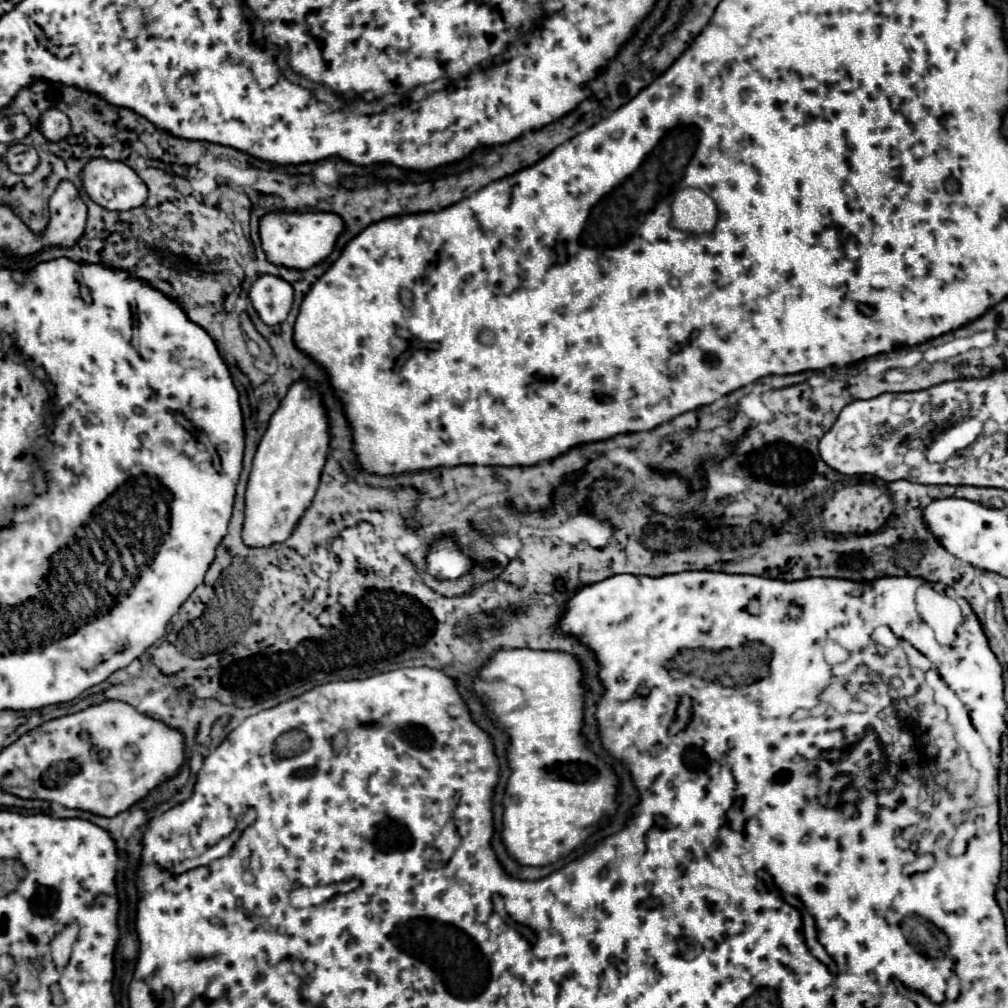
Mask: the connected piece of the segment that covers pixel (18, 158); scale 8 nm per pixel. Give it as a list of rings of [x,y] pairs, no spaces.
[[[14,144],[6,152],[6,162],[12,172],[16,174],[28,174],[38,166],[38,154],[32,146],[26,144]]]

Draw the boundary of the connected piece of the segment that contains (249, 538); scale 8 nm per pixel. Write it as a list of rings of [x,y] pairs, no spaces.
[[[296,382],[270,418],[268,430],[254,454],[242,528],[242,542],[246,542],[246,546],[268,548],[292,536],[298,520],[308,510],[316,494],[320,472],[326,462],[328,442],[328,418],[318,392],[306,382]]]

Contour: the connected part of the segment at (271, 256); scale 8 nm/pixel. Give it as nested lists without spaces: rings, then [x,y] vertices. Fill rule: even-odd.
[[[274,210],[260,218],[260,242],[268,262],[294,270],[308,270],[308,266],[326,260],[342,232],[344,232],[344,220],[334,212]]]

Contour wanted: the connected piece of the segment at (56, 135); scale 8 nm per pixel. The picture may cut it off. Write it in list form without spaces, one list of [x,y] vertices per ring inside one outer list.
[[[46,110],[40,118],[40,130],[48,140],[62,140],[70,132],[70,120],[60,110]]]

